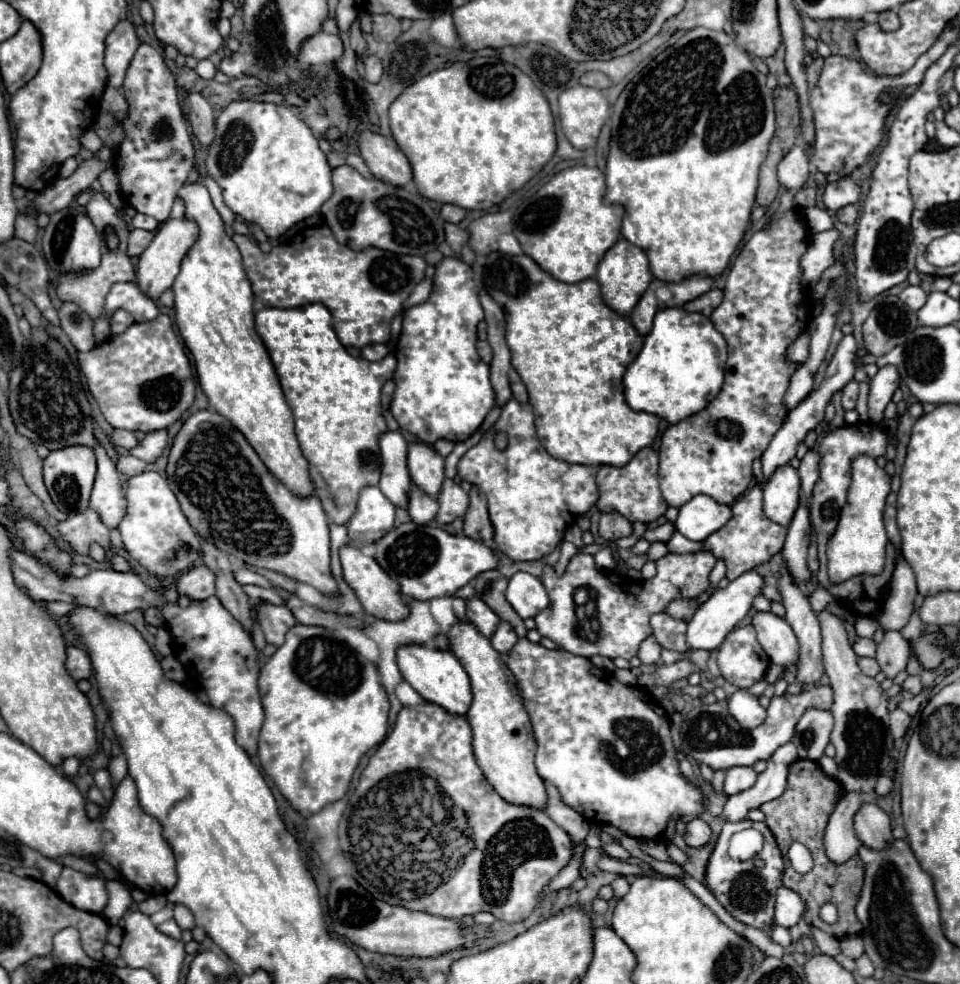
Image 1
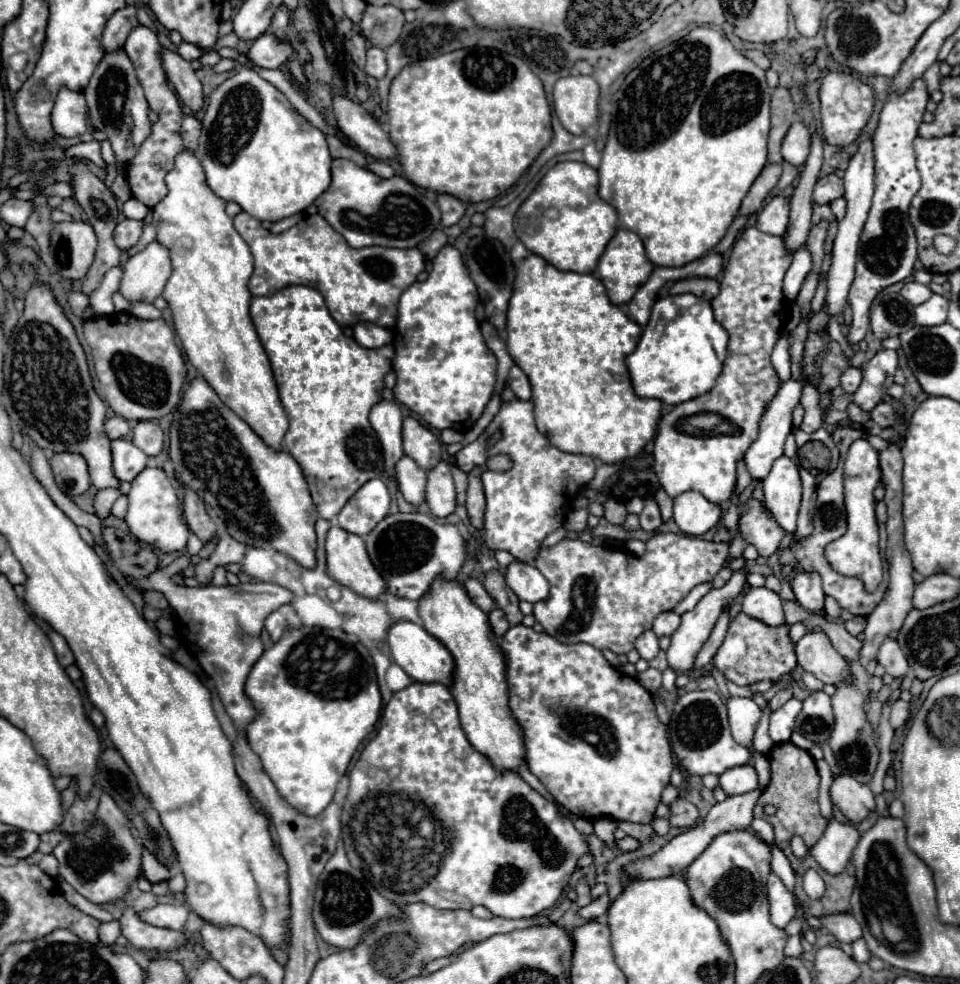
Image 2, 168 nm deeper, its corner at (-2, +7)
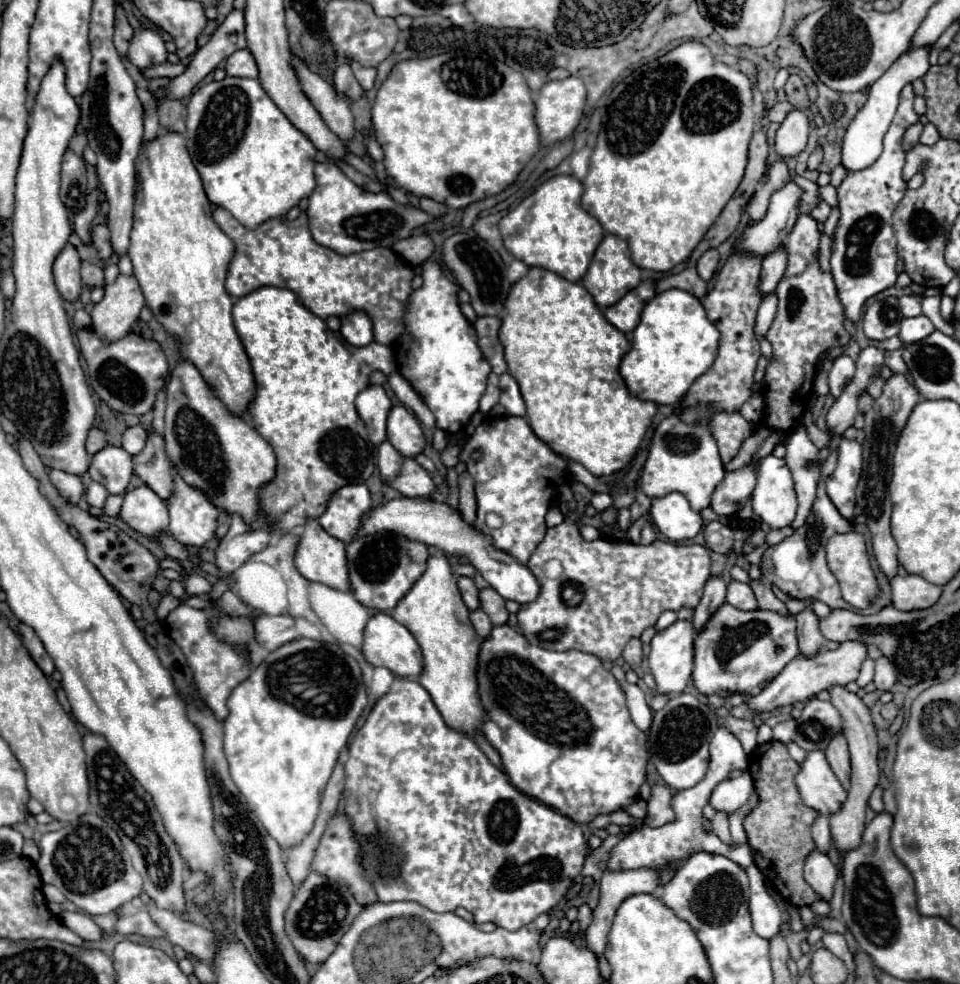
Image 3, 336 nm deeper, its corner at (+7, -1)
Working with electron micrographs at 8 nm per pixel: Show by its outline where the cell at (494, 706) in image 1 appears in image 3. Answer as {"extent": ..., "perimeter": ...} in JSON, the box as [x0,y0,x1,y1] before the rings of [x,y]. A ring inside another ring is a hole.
{"extent":[391,556,483,738],"perimeter":[[[429,556],[427,570],[391,616],[419,642],[425,658],[419,682],[431,694],[445,724],[473,738],[479,724],[483,724],[483,704],[479,704],[479,684],[475,684],[475,660],[479,660],[481,642],[479,636],[475,636],[475,628],[471,628],[471,620],[467,620],[469,610],[461,600],[445,556]]]}

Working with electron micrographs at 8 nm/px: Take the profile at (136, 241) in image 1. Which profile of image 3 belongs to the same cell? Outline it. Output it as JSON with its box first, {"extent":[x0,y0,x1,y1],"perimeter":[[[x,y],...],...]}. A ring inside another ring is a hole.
{"extent":[91,224,113,260],"perimeter":[[[105,224],[95,226],[91,238],[93,238],[93,246],[97,248],[99,256],[101,256],[103,260],[109,260],[109,258],[113,256],[113,246],[111,246],[111,232],[109,232],[109,228],[107,228]]]}

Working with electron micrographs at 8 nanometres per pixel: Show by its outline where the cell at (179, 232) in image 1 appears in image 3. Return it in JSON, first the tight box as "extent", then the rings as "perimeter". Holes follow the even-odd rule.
{"extent":[91,274,145,340],"perimeter":[[[119,274],[117,280],[105,286],[105,296],[95,304],[91,318],[93,330],[101,340],[119,340],[131,332],[133,322],[137,322],[141,308],[145,306],[145,296],[133,274]]]}

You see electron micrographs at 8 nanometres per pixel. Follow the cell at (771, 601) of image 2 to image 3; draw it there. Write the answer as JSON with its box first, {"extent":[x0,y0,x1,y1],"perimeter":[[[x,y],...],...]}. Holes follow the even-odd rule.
{"extent":[727,582,759,612],"perimeter":[[[731,582],[727,586],[727,602],[739,610],[745,610],[745,612],[751,612],[755,608],[759,608],[757,604],[757,598],[751,590],[749,584],[741,584],[741,582]]]}

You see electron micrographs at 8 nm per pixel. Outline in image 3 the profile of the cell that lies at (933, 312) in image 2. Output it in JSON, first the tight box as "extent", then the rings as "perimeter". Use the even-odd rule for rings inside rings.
{"extent":[899,314,935,344],"perimeter":[[[923,314],[915,316],[915,318],[903,318],[899,338],[905,344],[913,344],[913,342],[919,342],[919,340],[927,338],[933,330],[935,330],[933,322],[927,316],[923,316]]]}

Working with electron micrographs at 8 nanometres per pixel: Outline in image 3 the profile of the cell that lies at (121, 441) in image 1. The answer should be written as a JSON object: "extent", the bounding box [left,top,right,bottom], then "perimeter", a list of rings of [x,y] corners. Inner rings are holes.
{"extent":[87,428,107,454],"perimeter":[[[91,428],[89,438],[87,438],[87,452],[89,452],[89,454],[95,454],[95,452],[103,450],[105,446],[107,446],[105,432],[103,432],[103,430],[99,430],[99,428]]]}

